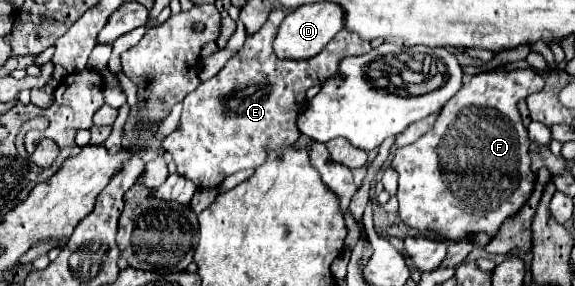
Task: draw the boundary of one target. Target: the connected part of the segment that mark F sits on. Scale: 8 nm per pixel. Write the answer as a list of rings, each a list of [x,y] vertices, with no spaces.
[[[497,67],[493,71],[473,75],[471,81],[465,83],[461,91],[441,109],[433,129],[421,135],[417,143],[397,149],[391,159],[391,169],[399,175],[397,199],[401,221],[419,233],[429,231],[445,241],[459,241],[477,231],[485,231],[489,237],[495,237],[505,219],[517,215],[535,189],[535,175],[531,171],[529,157],[531,141],[521,121],[517,103],[531,93],[541,91],[543,85],[543,77],[531,69],[505,71],[503,67]]]

